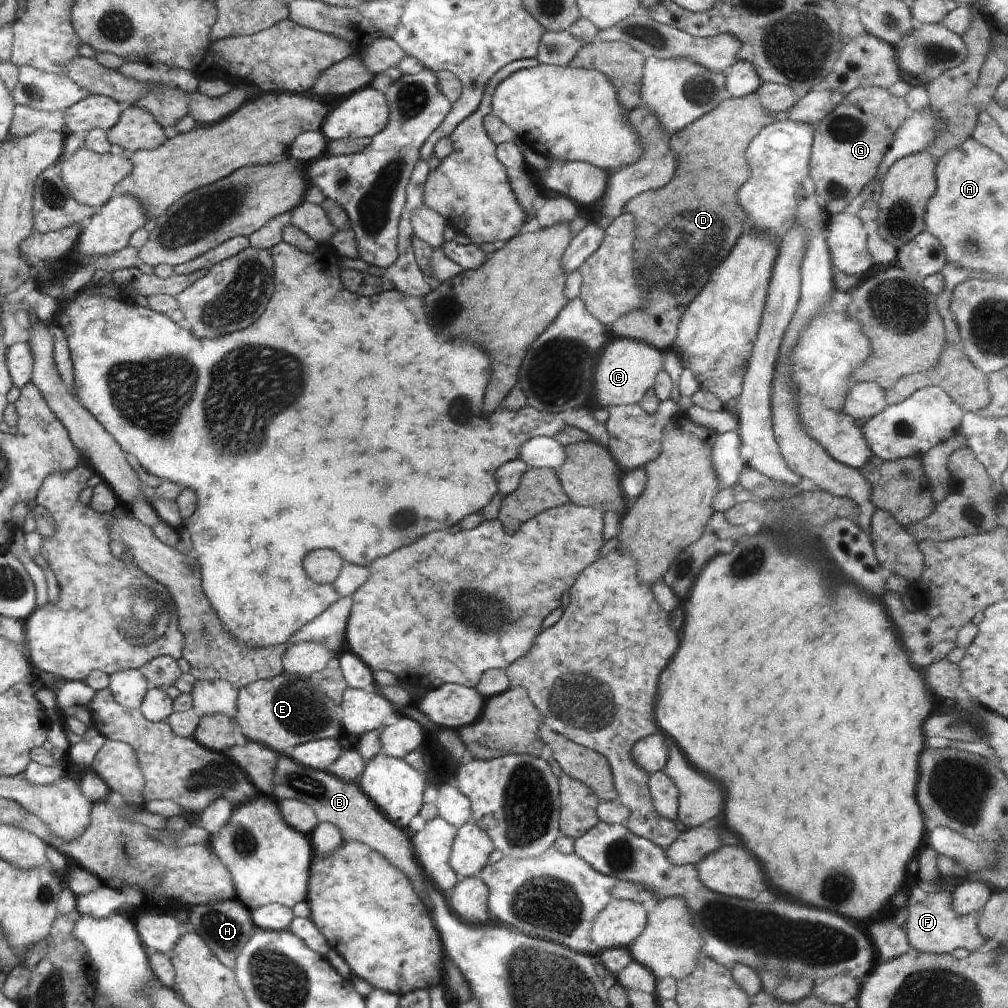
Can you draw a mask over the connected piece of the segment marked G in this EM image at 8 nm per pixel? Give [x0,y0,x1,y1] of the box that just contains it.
[810,87,911,217]

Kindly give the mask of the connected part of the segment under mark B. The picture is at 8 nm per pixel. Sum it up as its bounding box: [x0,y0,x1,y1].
[273,754,426,898]

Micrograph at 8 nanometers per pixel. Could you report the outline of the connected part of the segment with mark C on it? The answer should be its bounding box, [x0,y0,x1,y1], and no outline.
[594,339,666,408]

